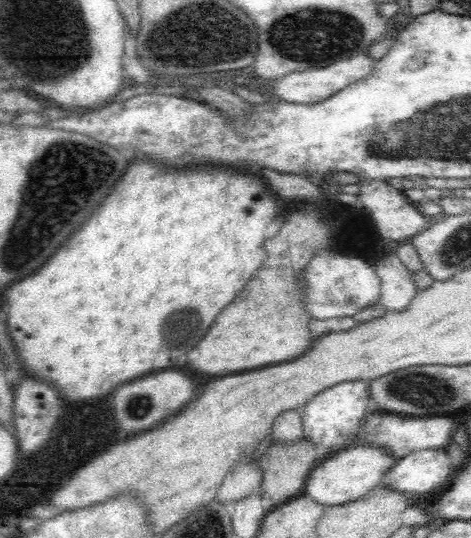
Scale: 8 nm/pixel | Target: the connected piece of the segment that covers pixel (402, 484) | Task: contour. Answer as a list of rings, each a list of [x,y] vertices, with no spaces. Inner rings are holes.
[[[421,450],[399,458],[383,476],[383,484],[397,492],[431,494],[445,490],[453,474],[445,450]]]

